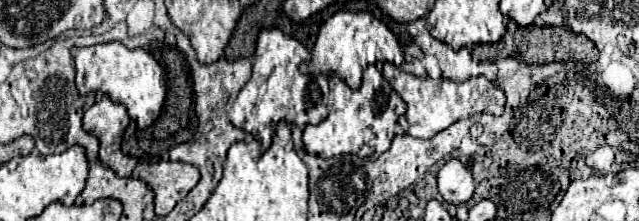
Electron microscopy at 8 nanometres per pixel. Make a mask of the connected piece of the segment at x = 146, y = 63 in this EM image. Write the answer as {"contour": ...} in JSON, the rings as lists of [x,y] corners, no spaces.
{"contour":[[[120,41],[72,47],[72,57],[76,63],[76,87],[82,95],[98,91],[108,95],[112,101],[122,103],[128,115],[138,123],[138,127],[149,127],[161,114],[167,94],[166,71],[164,67],[144,49],[128,49]]]}

